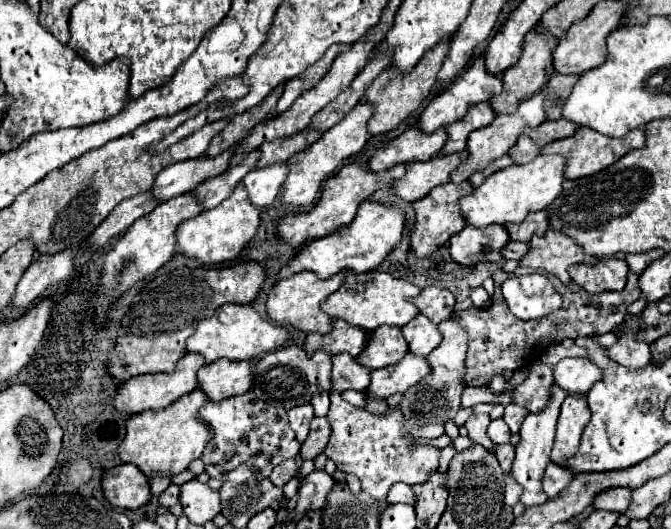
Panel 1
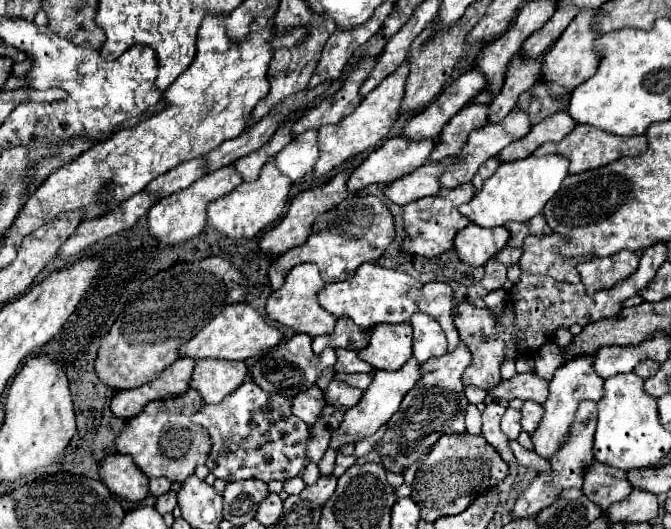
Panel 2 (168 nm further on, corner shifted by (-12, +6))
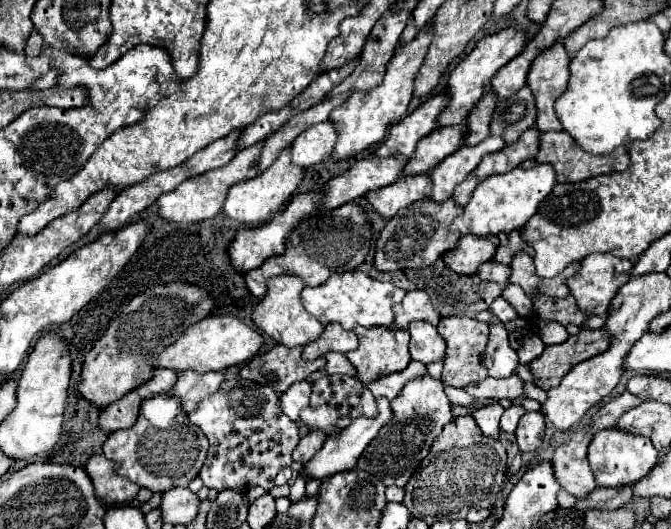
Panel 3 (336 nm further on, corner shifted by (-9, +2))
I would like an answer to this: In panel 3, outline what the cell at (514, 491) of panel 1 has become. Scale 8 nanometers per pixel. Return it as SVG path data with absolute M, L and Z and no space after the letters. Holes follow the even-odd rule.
M495 403L495 405L485 405L473 413L473 419L477 421L477 425L485 433L485 437L499 439L499 419L501 419L503 411L505 409L499 403Z

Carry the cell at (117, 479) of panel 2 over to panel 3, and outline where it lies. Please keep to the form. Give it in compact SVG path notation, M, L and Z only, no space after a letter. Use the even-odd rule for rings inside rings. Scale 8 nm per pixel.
M93 455L87 461L85 471L89 473L89 477L95 485L97 495L107 505L131 503L131 501L135 501L135 497L141 489L139 485L133 485L127 479L123 479L121 475L117 475L115 461L109 461L105 455Z

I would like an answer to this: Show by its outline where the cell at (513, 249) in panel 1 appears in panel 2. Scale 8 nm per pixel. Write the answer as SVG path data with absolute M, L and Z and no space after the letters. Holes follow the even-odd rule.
M504 247L496 253L496 261L502 263L504 267L512 267L520 261L520 255L522 255L522 249L512 249L512 247Z

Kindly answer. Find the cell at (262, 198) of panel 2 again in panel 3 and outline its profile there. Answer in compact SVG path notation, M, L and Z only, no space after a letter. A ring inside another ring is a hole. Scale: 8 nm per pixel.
M283 149L277 157L277 161L265 169L261 175L249 179L249 181L243 181L243 183L237 183L229 189L227 193L227 199L223 203L223 213L233 219L233 221L239 221L243 225L263 225L271 219L273 213L277 213L285 201L291 197L291 193L297 189L297 185L301 183L303 179L303 171L299 167L295 167L291 163L291 153L289 149Z

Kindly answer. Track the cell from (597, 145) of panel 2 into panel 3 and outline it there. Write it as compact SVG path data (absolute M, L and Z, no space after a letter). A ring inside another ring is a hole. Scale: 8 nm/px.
M549 131L541 135L541 147L537 157L533 159L533 163L551 163L557 171L557 181L559 183L575 183L575 181L585 181L589 177L595 175L603 175L603 173L613 173L613 171L625 171L631 161L629 161L629 153L627 147L617 147L613 153L607 155L591 155L587 151L583 151L577 141L573 141L573 137L567 131Z

